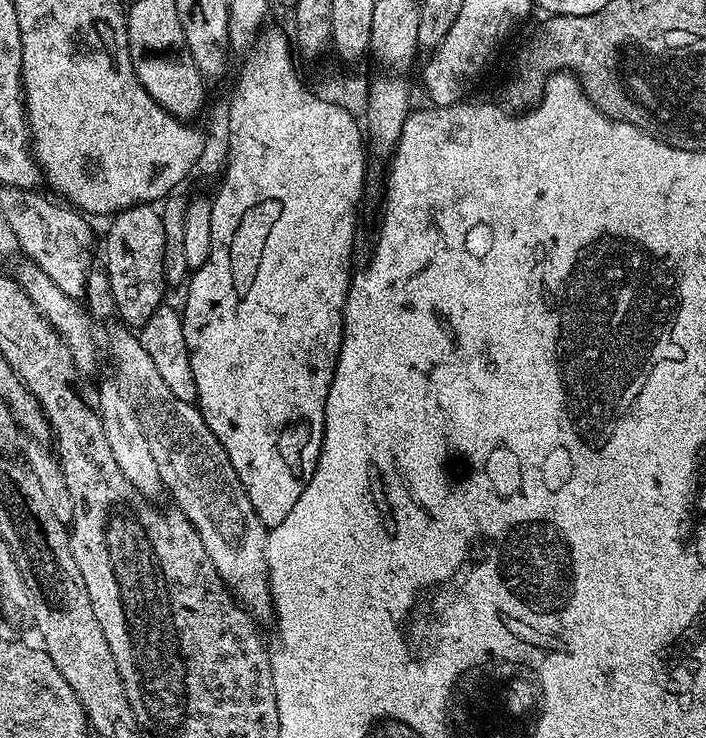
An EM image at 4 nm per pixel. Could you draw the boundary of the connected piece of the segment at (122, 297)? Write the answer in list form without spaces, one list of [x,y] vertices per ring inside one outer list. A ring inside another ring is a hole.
[[[155,203],[135,204],[111,217],[108,237],[104,240],[104,260],[112,297],[116,303],[115,315],[121,316],[125,325],[139,330],[144,323],[165,303],[166,285],[164,283],[164,218],[161,209]]]

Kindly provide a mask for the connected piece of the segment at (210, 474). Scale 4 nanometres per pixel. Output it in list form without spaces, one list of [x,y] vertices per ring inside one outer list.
[[[120,326],[120,329],[109,338],[108,344],[112,347],[112,360],[120,371],[119,379],[126,389],[126,395],[136,407],[136,413],[142,422],[142,430],[146,430],[146,438],[150,438],[150,451],[158,461],[158,474],[162,478],[165,489],[169,493],[172,491],[172,496],[176,499],[175,507],[194,526],[194,530],[198,530],[198,538],[202,538],[202,546],[206,546],[206,554],[210,554],[210,562],[214,562],[218,574],[224,580],[224,585],[236,597],[240,607],[246,609],[257,622],[271,621],[274,609],[266,562],[269,529],[265,528],[262,518],[258,518],[254,506],[250,504],[250,498],[222,442],[218,442],[218,438],[204,421],[199,407],[191,400],[178,398],[170,390],[170,386],[166,386],[162,374],[158,374],[158,366],[154,366],[154,358],[150,358],[150,354],[135,331]]]

